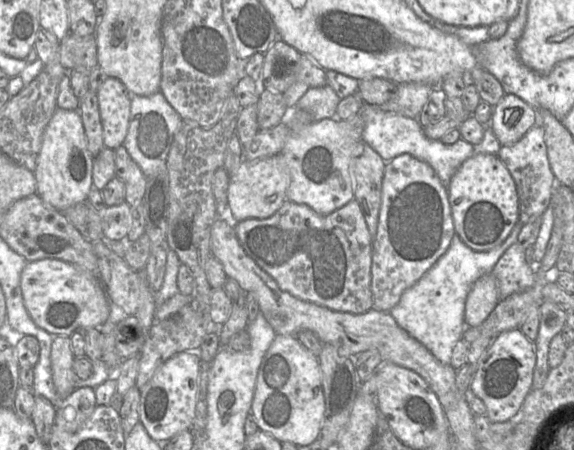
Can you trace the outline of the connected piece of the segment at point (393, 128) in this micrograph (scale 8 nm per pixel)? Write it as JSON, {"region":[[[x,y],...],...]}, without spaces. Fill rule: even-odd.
{"region":[[[362,104],[358,114],[364,122],[364,129],[361,140],[367,143],[385,162],[389,162],[402,154],[409,154],[414,158],[430,165],[438,178],[447,189],[453,175],[462,163],[474,153],[485,153],[498,155],[501,144],[496,138],[490,124],[485,124],[483,140],[473,146],[459,138],[455,143],[445,145],[440,140],[432,140],[425,136],[423,128],[417,119],[412,119],[389,112],[380,108],[381,105]]]}

